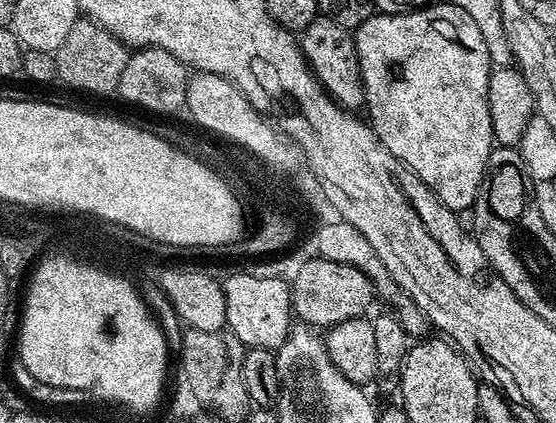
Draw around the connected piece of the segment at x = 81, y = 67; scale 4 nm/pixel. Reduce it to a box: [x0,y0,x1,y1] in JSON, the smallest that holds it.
[55,18,130,96]

